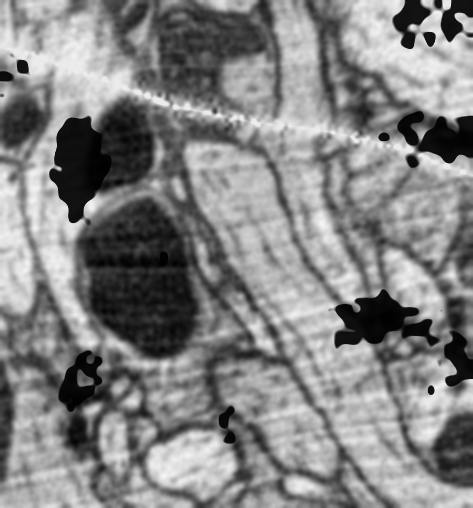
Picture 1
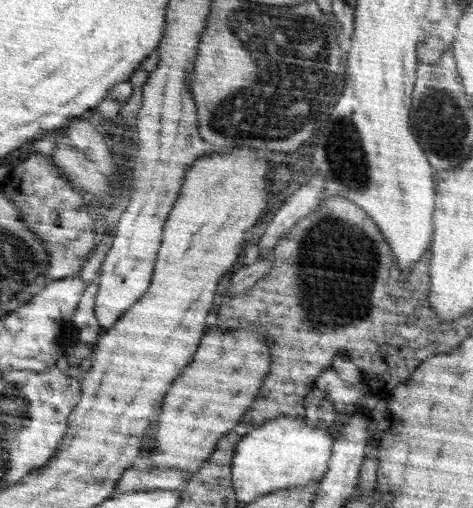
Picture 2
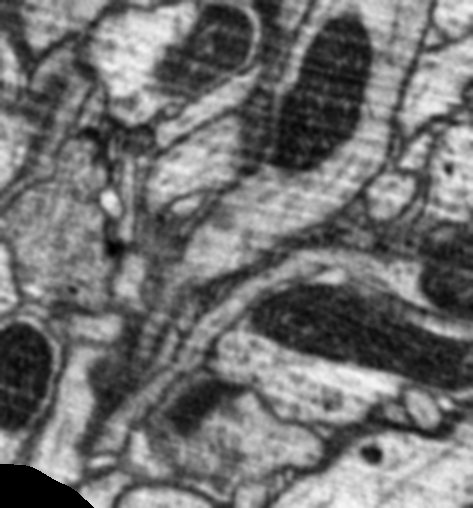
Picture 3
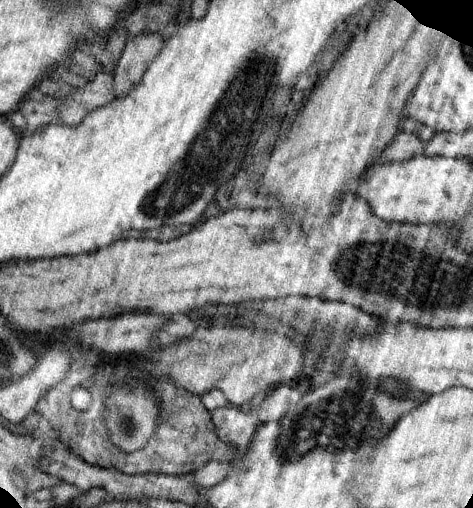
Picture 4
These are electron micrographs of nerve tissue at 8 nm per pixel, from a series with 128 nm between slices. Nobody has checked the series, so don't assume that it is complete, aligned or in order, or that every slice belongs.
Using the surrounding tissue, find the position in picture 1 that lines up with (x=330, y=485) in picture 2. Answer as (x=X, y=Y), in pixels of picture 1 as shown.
(x=132, y=494)

